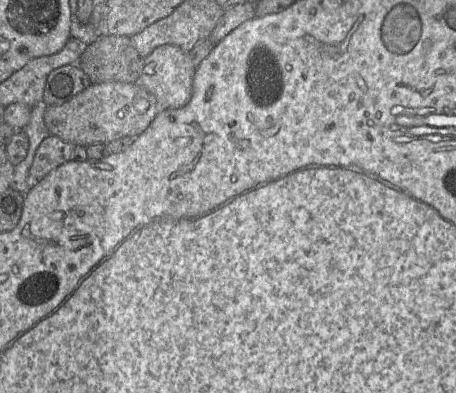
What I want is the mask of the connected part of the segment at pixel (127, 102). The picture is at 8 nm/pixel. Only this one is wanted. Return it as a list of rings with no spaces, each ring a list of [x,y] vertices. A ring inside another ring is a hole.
[[[137,83],[91,84],[67,102],[45,108],[44,121],[51,135],[73,145],[107,144],[121,137],[137,137],[153,122],[160,107],[155,97]]]

